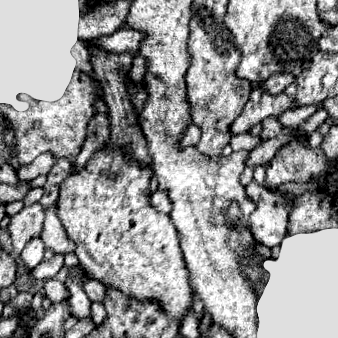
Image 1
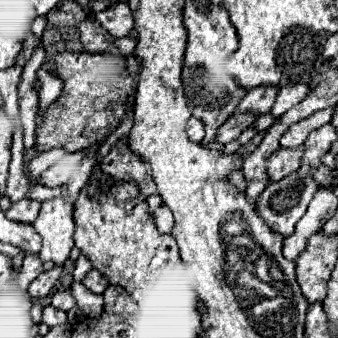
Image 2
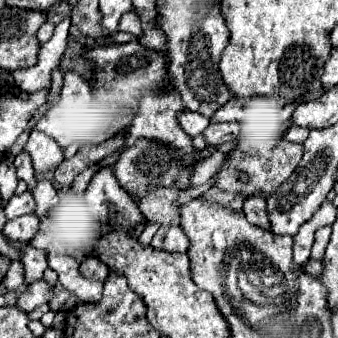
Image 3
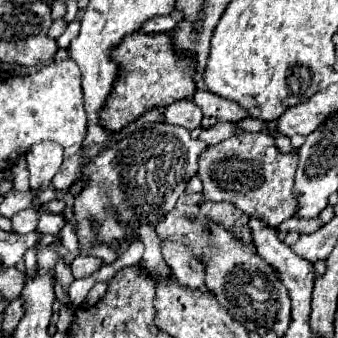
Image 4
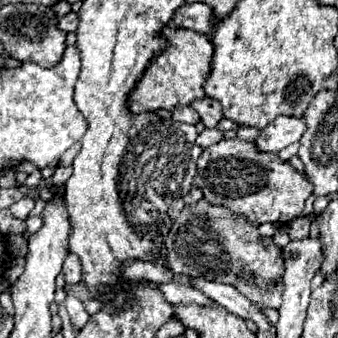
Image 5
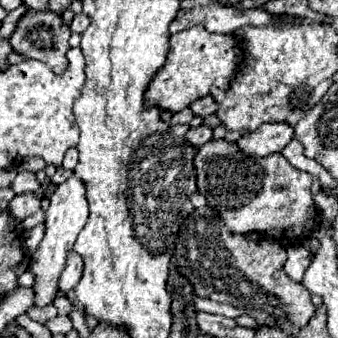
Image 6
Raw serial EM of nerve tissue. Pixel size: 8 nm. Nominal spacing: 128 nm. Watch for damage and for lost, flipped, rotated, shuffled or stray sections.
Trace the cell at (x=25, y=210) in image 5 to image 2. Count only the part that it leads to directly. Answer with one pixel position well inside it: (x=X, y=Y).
(x=7, y=232)

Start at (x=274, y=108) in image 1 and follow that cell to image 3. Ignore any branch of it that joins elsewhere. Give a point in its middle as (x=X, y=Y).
(x=218, y=133)

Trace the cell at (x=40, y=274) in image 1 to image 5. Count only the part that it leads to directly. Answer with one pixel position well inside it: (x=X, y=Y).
(x=0, y=335)

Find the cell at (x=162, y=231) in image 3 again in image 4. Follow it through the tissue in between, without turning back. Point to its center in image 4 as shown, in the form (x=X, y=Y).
(x=190, y=274)

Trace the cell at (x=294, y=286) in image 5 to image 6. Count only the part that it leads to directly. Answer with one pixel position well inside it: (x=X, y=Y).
(x=299, y=257)

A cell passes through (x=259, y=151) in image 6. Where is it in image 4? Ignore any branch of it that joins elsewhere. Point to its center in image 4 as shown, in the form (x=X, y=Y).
(x=304, y=119)

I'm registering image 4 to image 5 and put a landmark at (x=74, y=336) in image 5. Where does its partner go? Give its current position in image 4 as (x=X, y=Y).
(x=75, y=336)

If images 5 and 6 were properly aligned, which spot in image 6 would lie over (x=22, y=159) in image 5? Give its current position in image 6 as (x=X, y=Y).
(x=24, y=157)

